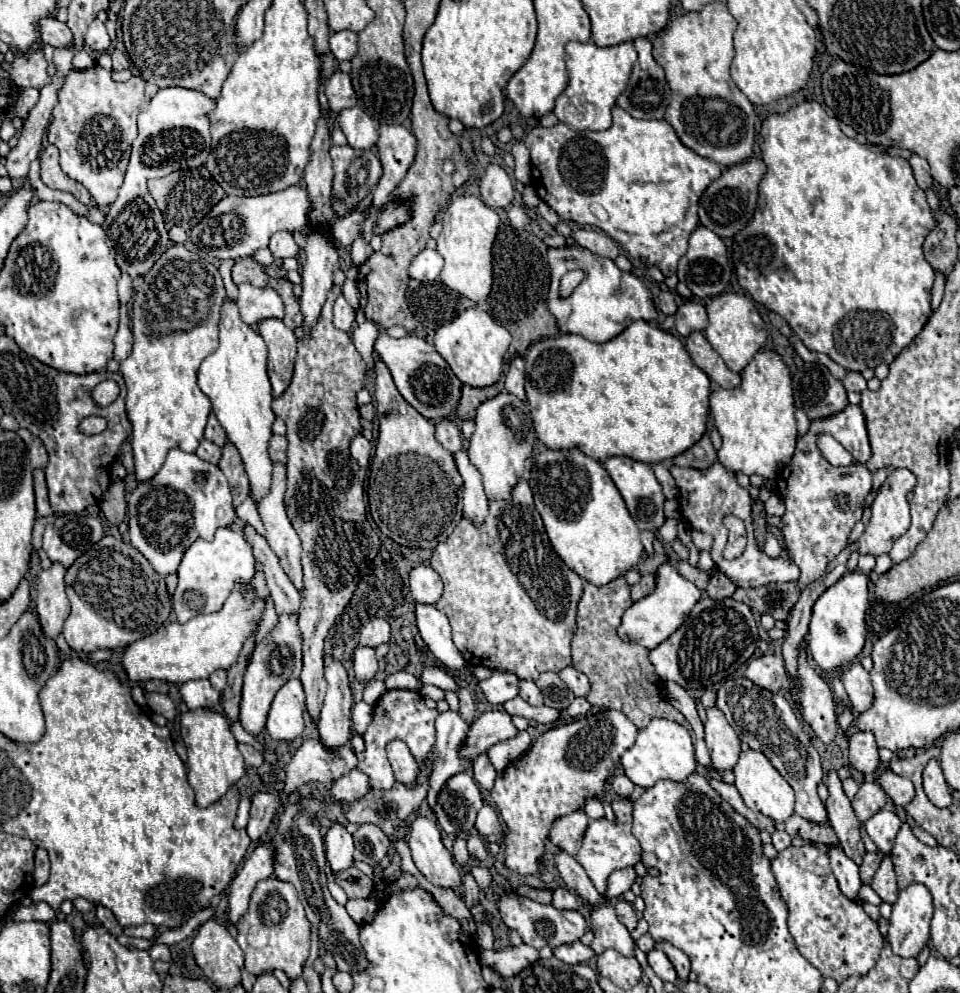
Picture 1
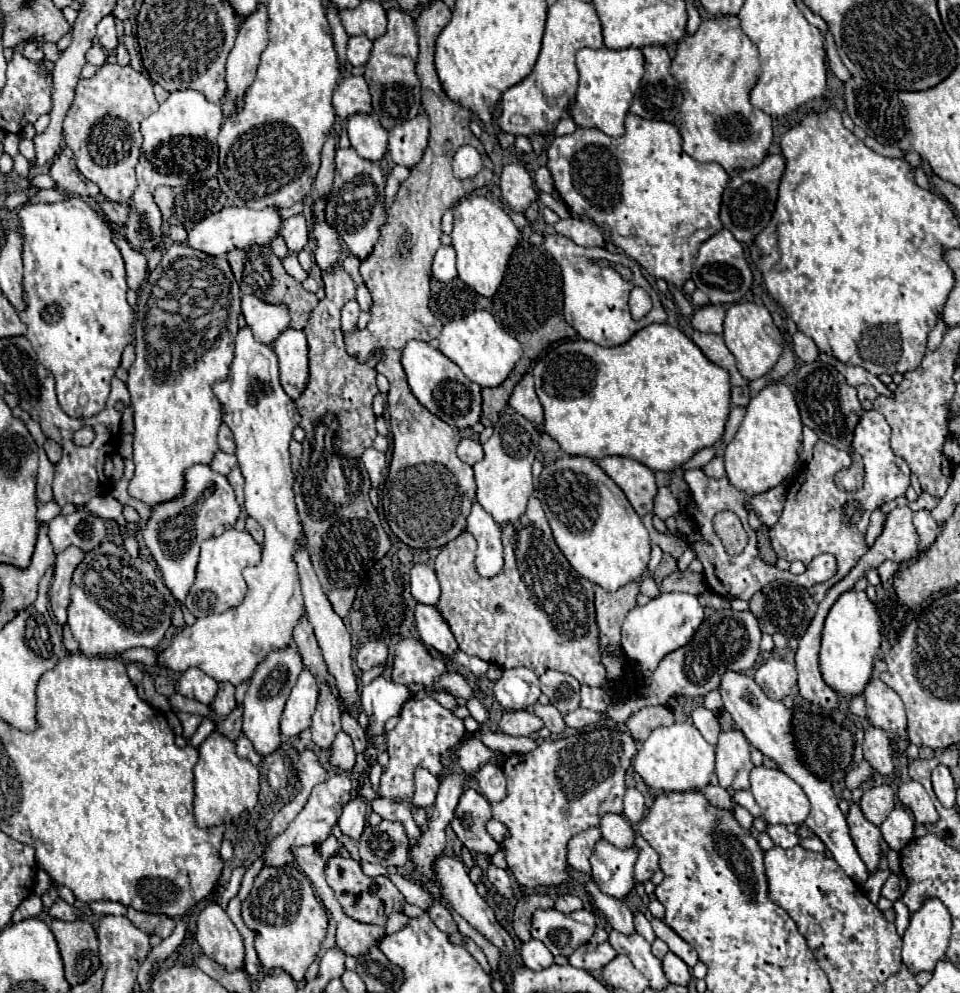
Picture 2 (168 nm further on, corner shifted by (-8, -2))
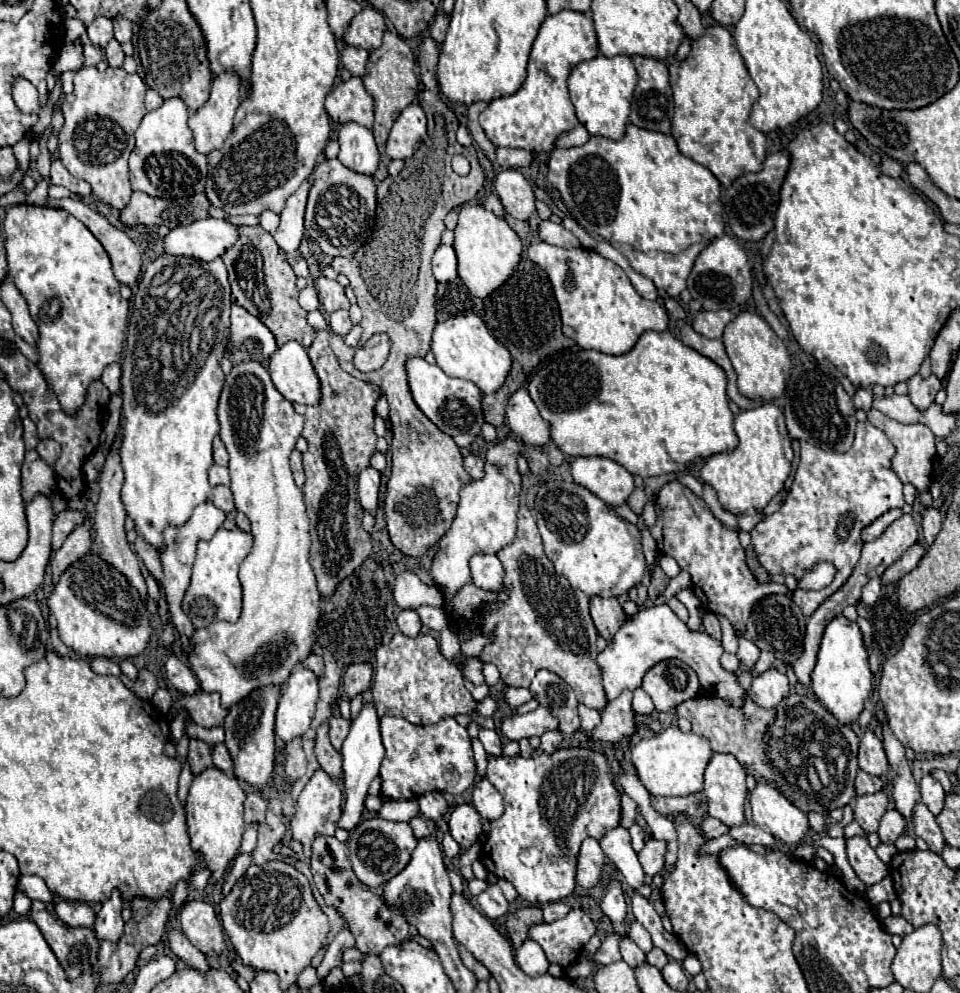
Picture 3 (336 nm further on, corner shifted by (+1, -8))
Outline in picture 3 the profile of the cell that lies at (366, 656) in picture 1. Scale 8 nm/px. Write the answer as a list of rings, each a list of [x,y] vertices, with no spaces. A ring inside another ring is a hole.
[[[366,703],[362,707],[360,715],[352,721],[350,733],[348,733],[348,737],[344,739],[344,745],[342,745],[342,757],[344,757],[346,803],[344,803],[344,811],[342,811],[338,827],[352,831],[362,817],[362,807],[364,807],[364,799],[368,795],[368,787],[370,787],[372,779],[378,775],[380,761],[384,757],[384,745],[382,745],[382,739],[380,739],[380,719],[378,719],[376,707],[372,703]]]

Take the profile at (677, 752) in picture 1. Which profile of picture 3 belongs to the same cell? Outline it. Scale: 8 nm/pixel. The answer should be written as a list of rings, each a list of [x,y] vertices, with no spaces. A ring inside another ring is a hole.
[[[668,727],[660,735],[646,737],[632,745],[632,763],[636,773],[648,793],[662,797],[686,797],[690,793],[702,791],[704,785],[704,769],[714,751],[710,749],[710,741],[706,737],[684,733],[678,727]]]

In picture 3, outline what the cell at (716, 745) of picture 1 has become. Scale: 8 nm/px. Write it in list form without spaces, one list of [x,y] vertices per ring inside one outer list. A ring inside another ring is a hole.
[[[714,753],[706,767],[704,791],[708,799],[708,815],[730,825],[744,825],[746,773],[734,755]]]

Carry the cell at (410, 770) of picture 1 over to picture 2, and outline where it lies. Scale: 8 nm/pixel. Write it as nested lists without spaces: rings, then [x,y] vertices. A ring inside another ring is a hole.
[[[423,767],[415,769],[415,793],[413,793],[413,803],[417,807],[429,807],[435,803],[435,793],[439,787],[439,777],[435,777],[433,773],[429,773]]]

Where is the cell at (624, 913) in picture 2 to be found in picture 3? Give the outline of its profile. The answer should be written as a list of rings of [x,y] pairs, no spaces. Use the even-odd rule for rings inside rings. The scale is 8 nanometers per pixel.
[[[630,937],[622,939],[620,951],[622,951],[622,959],[624,959],[630,967],[638,967],[638,965],[646,963],[646,953],[644,953]]]

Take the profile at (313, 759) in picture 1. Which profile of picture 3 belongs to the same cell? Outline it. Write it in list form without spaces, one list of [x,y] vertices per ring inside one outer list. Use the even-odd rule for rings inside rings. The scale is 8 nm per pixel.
[[[332,715],[330,717],[330,721],[328,721],[328,725],[330,725],[330,741],[332,741],[332,745],[334,745],[334,749],[342,749],[342,743],[344,743],[344,739],[346,739],[346,735],[348,735],[348,729],[350,729],[350,721],[348,719],[344,719],[342,715]]]

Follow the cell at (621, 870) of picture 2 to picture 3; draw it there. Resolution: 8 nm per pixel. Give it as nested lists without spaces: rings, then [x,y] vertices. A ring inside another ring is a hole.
[[[612,881],[602,903],[600,903],[602,911],[610,917],[612,923],[624,923],[626,921],[626,901],[624,901],[624,893],[622,893],[622,887],[618,885],[618,881]]]

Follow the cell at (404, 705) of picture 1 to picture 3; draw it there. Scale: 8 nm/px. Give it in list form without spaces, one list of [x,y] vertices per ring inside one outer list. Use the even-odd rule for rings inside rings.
[[[382,717],[380,733],[386,755],[380,765],[382,793],[390,799],[416,799],[428,791],[460,795],[476,781],[476,763],[468,731],[456,719],[442,719],[436,725],[412,725],[402,717]]]

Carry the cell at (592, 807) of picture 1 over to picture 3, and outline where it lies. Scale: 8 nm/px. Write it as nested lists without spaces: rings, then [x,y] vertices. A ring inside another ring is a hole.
[[[616,827],[616,829],[608,831],[600,839],[600,847],[608,855],[608,859],[612,859],[614,865],[620,869],[620,873],[624,875],[624,881],[630,887],[638,889],[644,885],[646,873],[638,861],[638,855],[634,853],[634,849],[630,845],[630,835],[624,827]]]

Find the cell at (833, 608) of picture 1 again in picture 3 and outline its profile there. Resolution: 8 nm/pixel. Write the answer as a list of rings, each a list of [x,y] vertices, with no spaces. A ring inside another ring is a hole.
[[[842,615],[834,617],[824,631],[818,661],[812,671],[812,691],[816,699],[844,725],[858,719],[864,709],[864,701],[874,693],[874,675],[868,669],[868,653],[860,629]]]

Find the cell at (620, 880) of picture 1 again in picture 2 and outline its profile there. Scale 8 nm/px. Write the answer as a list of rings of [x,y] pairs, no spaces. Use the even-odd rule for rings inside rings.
[[[635,833],[635,845],[639,847],[639,859],[637,859],[637,863],[635,863],[635,875],[633,875],[633,879],[635,879],[635,883],[645,883],[645,881],[649,881],[651,879],[651,875],[657,871],[657,861],[659,861],[659,857],[657,857],[657,853],[647,845],[647,841],[641,837],[641,835],[637,835]]]

